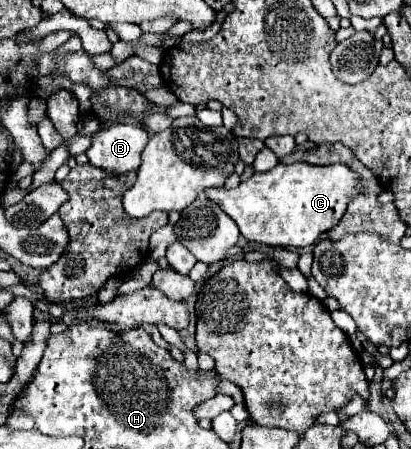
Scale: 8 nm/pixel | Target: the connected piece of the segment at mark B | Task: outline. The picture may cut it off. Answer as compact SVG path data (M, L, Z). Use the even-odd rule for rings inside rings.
M113 124L91 136L87 158L93 166L113 174L131 172L139 168L141 152L147 146L147 140L147 132L139 126Z

